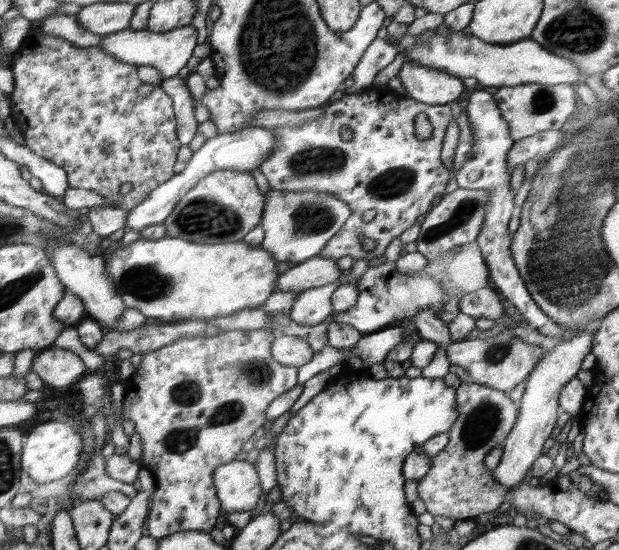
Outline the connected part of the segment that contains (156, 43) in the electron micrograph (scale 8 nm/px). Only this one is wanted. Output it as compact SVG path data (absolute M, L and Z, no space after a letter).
M190 24L183 27L176 27L165 33L158 33L144 30L132 30L130 28L106 35L99 46L102 52L112 55L114 59L134 66L153 66L158 69L163 80L176 76L190 57L193 56L193 48L196 43L196 29Z

